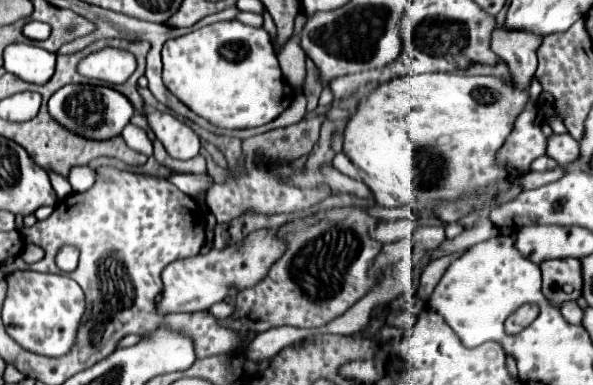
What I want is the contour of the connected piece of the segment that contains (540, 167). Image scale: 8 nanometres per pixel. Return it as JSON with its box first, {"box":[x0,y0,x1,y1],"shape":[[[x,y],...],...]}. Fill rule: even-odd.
{"box":[532,155,558,171],"shape":[[[542,155],[542,157],[538,157],[538,159],[532,161],[532,171],[548,171],[548,169],[554,169],[556,165],[558,165],[558,163],[556,163],[552,157]]]}

